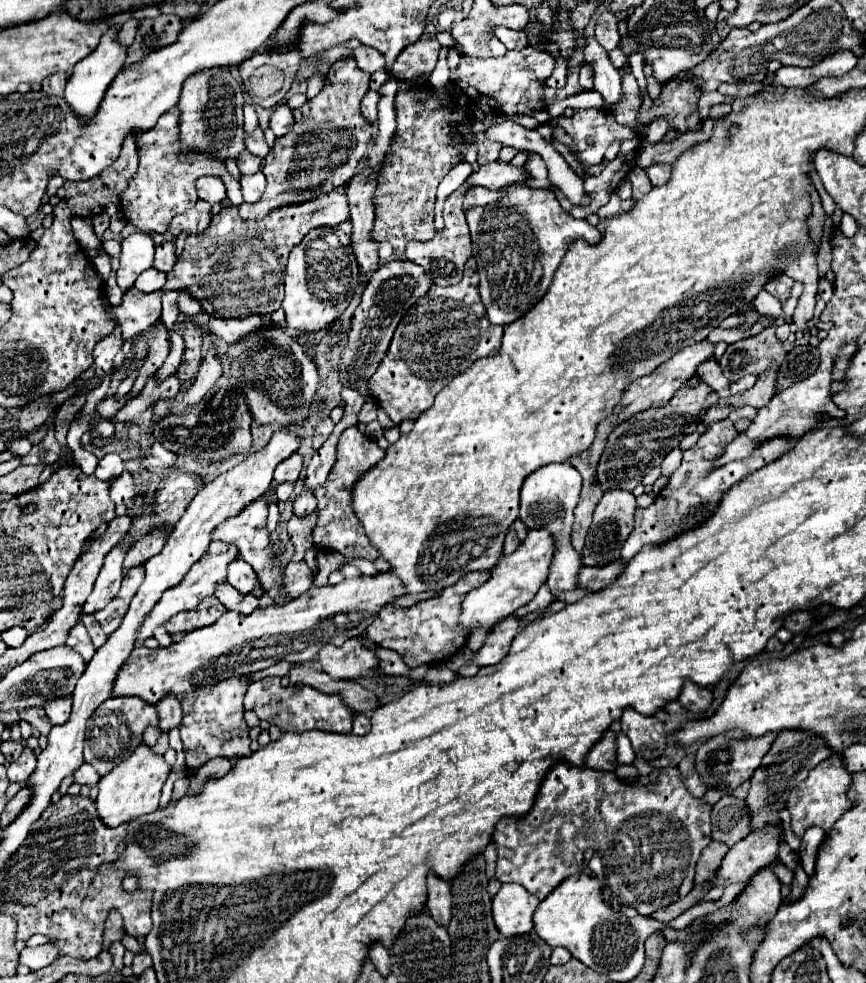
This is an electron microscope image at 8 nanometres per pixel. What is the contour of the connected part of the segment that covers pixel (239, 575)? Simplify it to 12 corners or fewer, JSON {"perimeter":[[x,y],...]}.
{"perimeter":[[245,560],[229,564],[227,582],[241,594],[257,588],[257,574]]}

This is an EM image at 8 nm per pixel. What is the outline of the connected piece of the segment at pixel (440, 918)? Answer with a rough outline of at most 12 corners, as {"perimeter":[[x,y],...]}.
{"perimeter":[[429,876],[427,910],[439,926],[451,922],[451,886]]}

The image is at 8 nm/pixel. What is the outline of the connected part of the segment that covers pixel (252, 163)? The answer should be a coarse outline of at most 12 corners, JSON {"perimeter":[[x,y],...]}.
{"perimeter":[[249,150],[237,158],[241,174],[255,174],[263,160]]}

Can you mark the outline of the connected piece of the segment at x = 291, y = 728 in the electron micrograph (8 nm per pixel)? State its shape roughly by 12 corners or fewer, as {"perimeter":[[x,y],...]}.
{"perimeter":[[253,682],[245,708],[281,732],[349,734],[353,710],[311,686]]}

